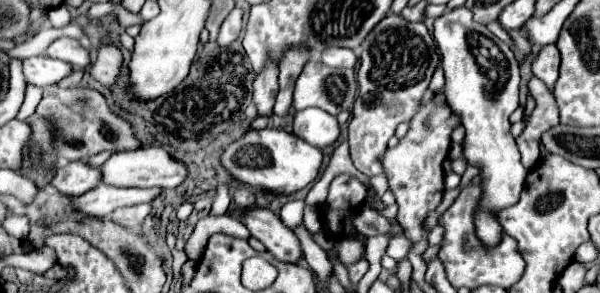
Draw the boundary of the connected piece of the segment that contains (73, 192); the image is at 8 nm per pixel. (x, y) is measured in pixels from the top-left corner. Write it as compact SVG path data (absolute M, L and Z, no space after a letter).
M84 160L78 162L70 162L62 168L58 168L56 176L52 178L52 186L68 196L78 196L84 194L86 190L92 190L94 186L102 184L102 176L100 176L100 168L90 166Z

